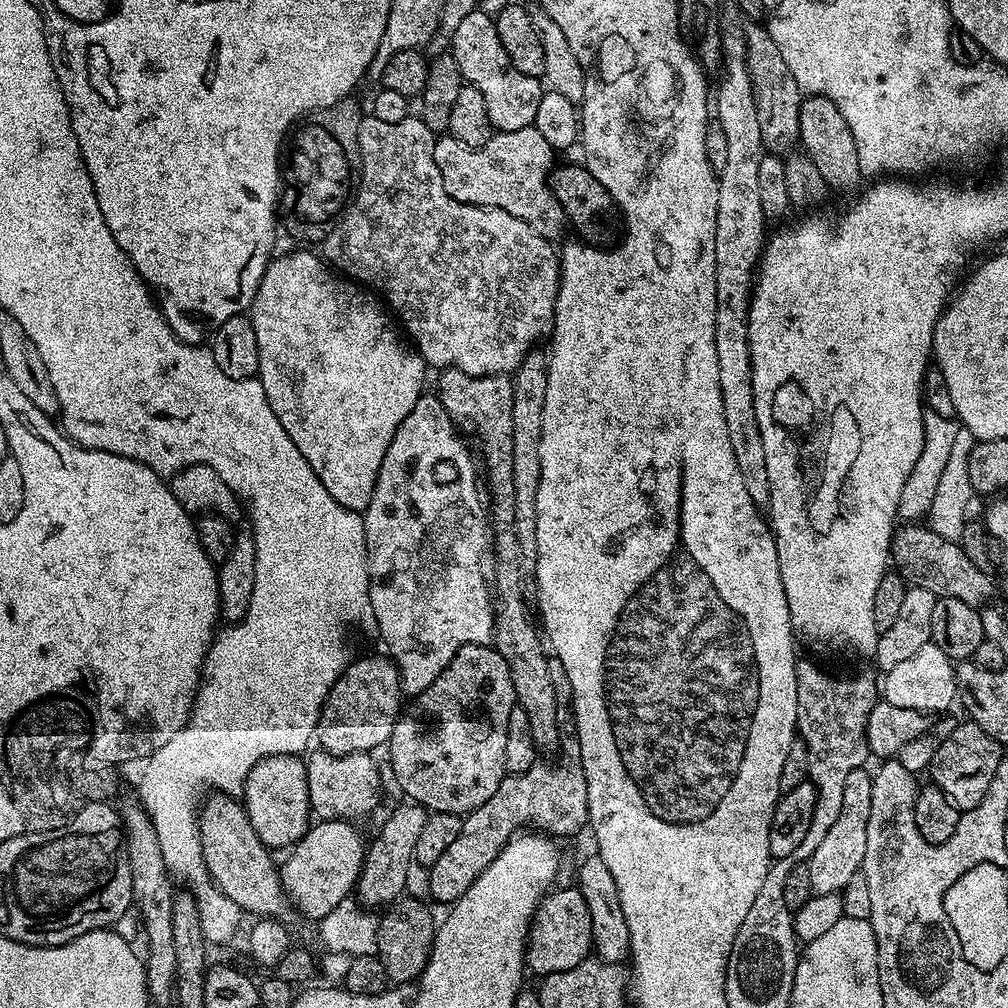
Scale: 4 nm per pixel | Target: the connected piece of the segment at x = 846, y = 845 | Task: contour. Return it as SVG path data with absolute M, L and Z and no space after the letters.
M864 768L846 774L846 786L842 786L842 806L834 826L826 834L818 850L806 861L810 870L810 886L818 895L843 893L850 878L861 875L866 858L866 825L870 823L870 794L872 776Z

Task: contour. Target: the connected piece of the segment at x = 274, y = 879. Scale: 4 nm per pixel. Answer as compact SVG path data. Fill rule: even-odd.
M212 794L209 796L212 797L201 808L200 805L198 808L200 845L202 846L202 858L206 862L208 877L213 884L219 886L222 894L226 894L226 898L230 898L230 902L234 902L240 907L241 913L253 912L253 917L256 918L283 917L283 912L289 911L290 900L284 888L280 885L277 861L272 861L273 853L260 841L258 834L254 834L254 826L250 826L250 818L243 803L236 801L235 804L232 801L235 799L228 794Z

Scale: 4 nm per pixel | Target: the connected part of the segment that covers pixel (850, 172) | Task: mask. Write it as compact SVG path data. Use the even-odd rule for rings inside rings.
M808 96L800 102L800 139L803 151L818 166L822 178L826 178L829 189L848 192L861 187L862 173L858 158L858 142L850 130L850 122L842 118L842 110L825 96Z

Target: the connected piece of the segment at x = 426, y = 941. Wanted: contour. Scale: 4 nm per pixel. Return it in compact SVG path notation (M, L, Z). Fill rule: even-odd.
M411 894L392 901L383 909L382 915L376 925L375 955L380 957L385 977L393 985L410 984L428 964L428 955L432 952L432 943L436 937L437 921L432 921L431 910Z

